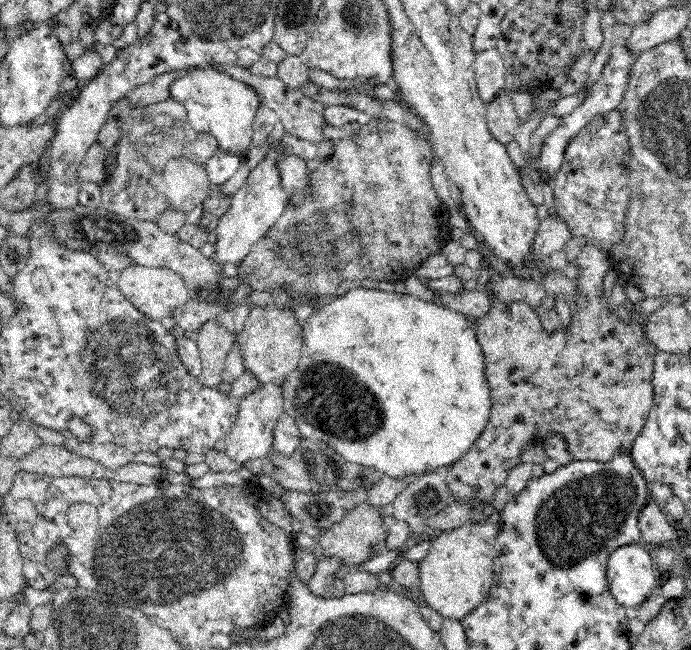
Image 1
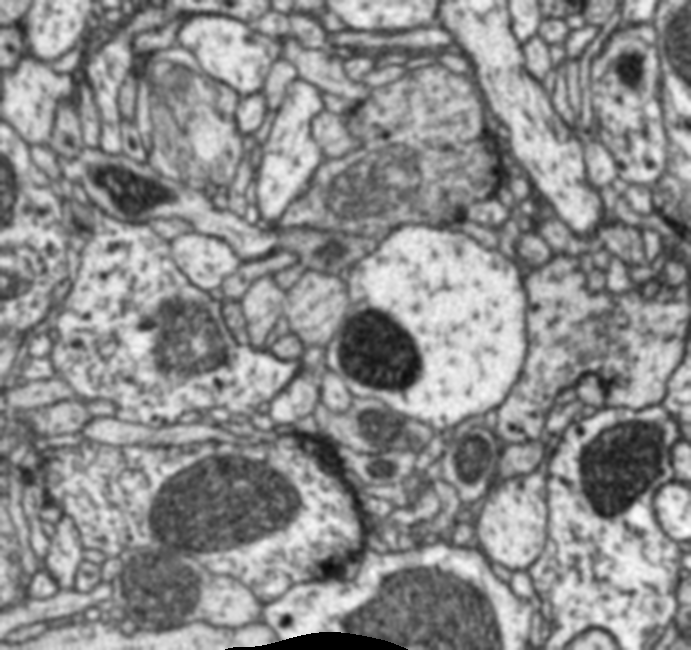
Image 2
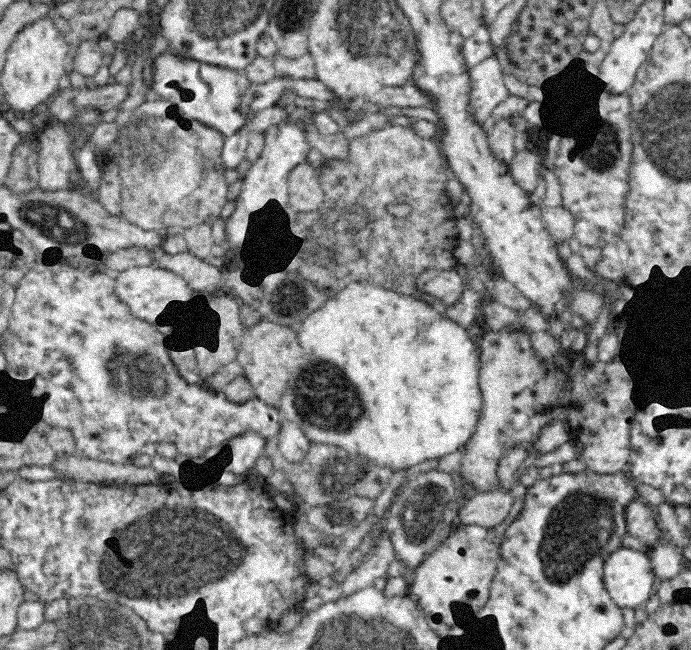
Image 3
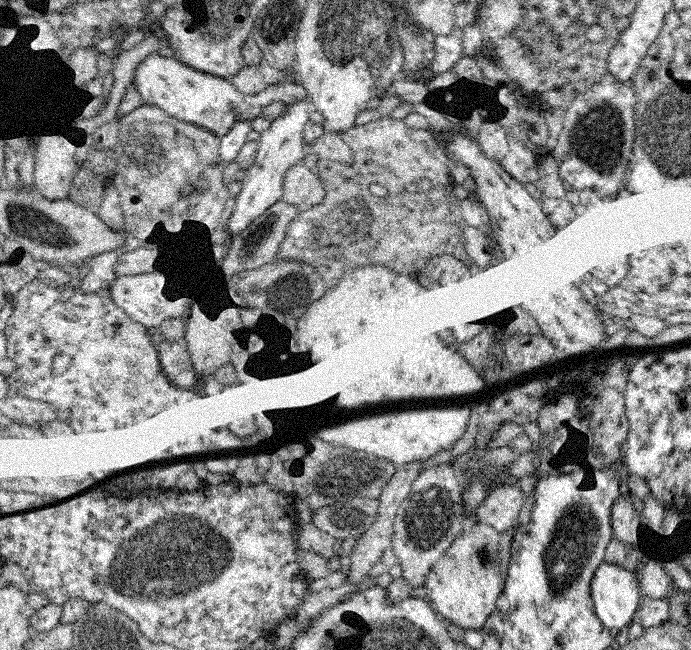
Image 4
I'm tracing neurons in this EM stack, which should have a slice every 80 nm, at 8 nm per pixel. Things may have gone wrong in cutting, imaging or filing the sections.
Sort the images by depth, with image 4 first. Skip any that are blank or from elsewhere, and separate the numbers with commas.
4, 3, 2, 1

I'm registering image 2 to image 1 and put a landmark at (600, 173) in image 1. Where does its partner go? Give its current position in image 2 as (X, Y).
(634, 98)

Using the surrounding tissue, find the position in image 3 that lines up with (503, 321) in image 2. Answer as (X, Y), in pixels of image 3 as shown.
(459, 376)

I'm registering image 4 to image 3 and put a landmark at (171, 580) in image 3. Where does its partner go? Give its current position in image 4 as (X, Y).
(168, 585)

